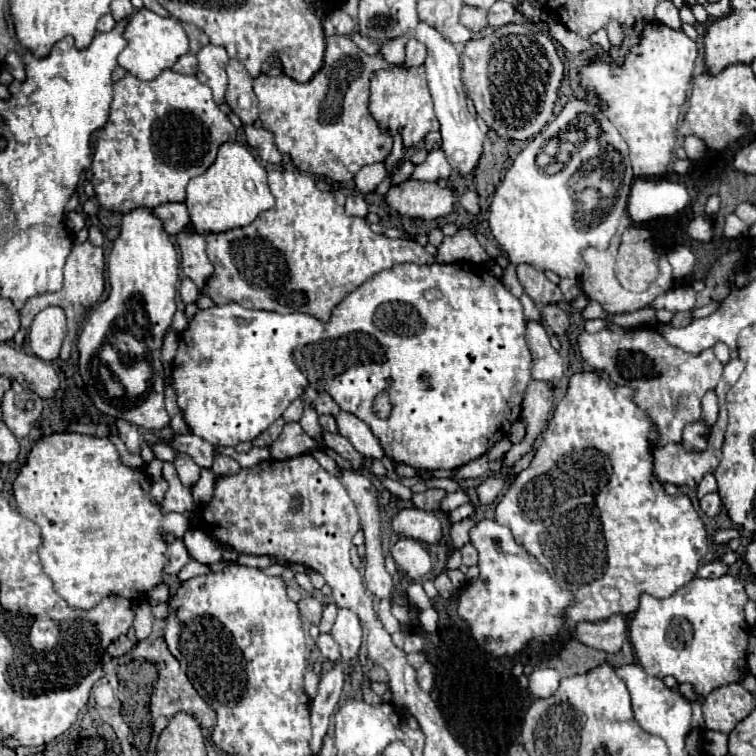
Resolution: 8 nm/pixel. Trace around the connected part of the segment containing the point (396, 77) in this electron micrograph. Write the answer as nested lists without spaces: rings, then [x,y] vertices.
[[[394,66],[390,70],[378,70],[372,76],[370,92],[372,92],[370,94],[370,114],[384,128],[388,128],[390,134],[396,134],[400,130],[404,146],[414,146],[420,140],[424,140],[424,136],[430,130],[438,130],[438,120],[434,116],[430,92],[426,86],[424,66],[410,68],[410,70],[406,70],[402,66]]]

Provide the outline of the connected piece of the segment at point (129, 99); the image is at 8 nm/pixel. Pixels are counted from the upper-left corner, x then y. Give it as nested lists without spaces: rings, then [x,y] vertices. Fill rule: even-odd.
[[[166,70],[150,82],[140,82],[138,78],[126,74],[114,84],[114,100],[110,104],[108,122],[104,130],[96,134],[96,150],[92,158],[92,184],[96,198],[100,206],[122,214],[138,206],[156,208],[164,202],[184,202],[188,180],[204,174],[214,164],[218,148],[234,140],[234,124],[214,104],[210,88],[198,82],[196,76]]]

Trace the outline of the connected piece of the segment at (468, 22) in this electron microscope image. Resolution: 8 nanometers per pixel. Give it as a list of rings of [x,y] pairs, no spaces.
[[[464,6],[462,12],[460,12],[460,22],[470,28],[472,32],[480,32],[488,26],[486,22],[486,12],[484,10],[478,10],[478,8],[472,8],[472,6]]]

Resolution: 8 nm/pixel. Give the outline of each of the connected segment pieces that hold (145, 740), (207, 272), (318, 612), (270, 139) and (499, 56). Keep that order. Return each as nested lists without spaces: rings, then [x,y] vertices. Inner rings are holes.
[[[132,660],[130,664],[118,666],[118,678],[126,694],[122,704],[122,716],[130,724],[136,750],[140,754],[146,754],[152,734],[152,718],[148,704],[154,682],[158,680],[156,666],[146,660]]]
[[[184,228],[178,234],[178,246],[182,254],[182,262],[180,262],[182,270],[190,280],[194,280],[194,284],[200,290],[196,300],[198,308],[210,308],[214,302],[210,296],[204,294],[204,286],[214,274],[214,266],[206,256],[206,238],[200,234],[192,234],[188,228]]]
[[[302,598],[300,602],[298,602],[298,610],[300,610],[300,614],[302,616],[306,616],[306,620],[310,622],[310,624],[320,624],[320,618],[322,618],[322,610],[324,610],[324,606],[322,606],[322,602],[318,602],[316,598]]]
[[[246,124],[244,126],[246,130],[246,138],[248,138],[248,144],[252,150],[256,150],[256,154],[264,160],[264,162],[274,162],[278,164],[282,160],[278,148],[276,148],[276,142],[274,142],[274,134],[266,128],[258,128],[254,124]]]
[[[506,24],[506,26],[500,26],[500,28],[496,28],[492,32],[492,36],[484,36],[484,38],[478,38],[478,40],[470,40],[464,46],[464,52],[462,52],[462,82],[464,82],[464,88],[466,88],[466,92],[468,92],[470,100],[472,100],[478,116],[488,124],[488,128],[492,128],[504,140],[522,140],[524,142],[524,140],[532,140],[534,136],[538,136],[542,132],[542,128],[548,124],[548,120],[552,116],[552,108],[554,108],[554,102],[558,98],[558,88],[560,88],[560,82],[562,82],[562,76],[564,76],[564,66],[562,66],[562,60],[560,60],[560,56],[556,52],[554,40],[546,32],[534,28],[532,24]]]

